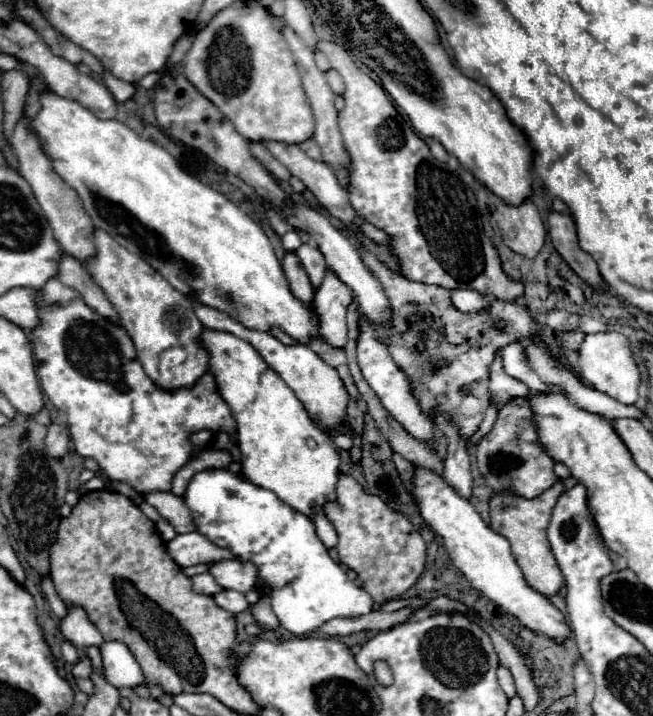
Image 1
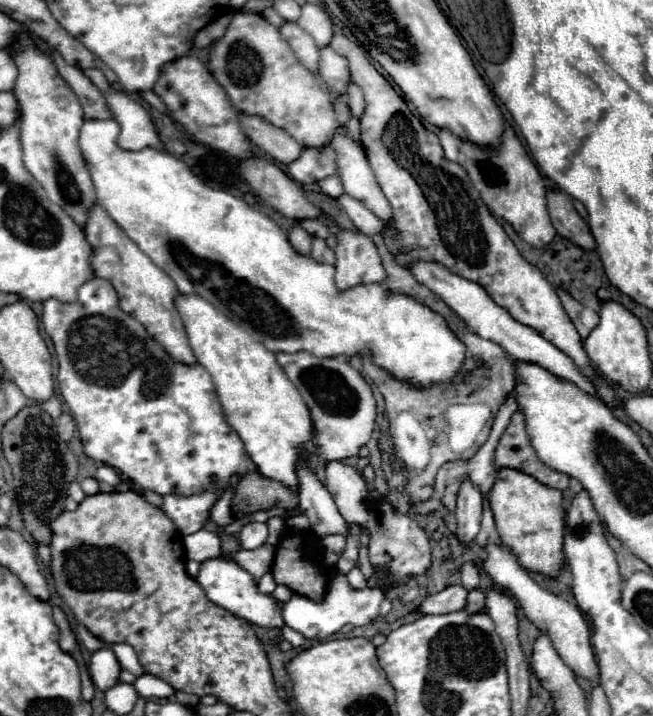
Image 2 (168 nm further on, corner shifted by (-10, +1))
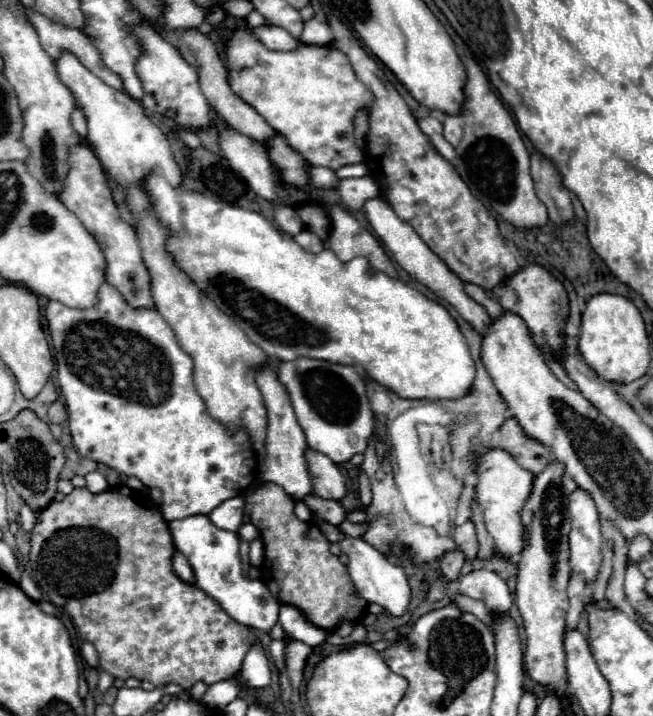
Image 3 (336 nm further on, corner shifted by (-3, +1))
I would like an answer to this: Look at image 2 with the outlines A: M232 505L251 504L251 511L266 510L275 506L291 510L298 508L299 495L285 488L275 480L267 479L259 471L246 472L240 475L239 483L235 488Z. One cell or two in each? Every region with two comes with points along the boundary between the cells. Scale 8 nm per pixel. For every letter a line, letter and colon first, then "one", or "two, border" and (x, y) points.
A: one

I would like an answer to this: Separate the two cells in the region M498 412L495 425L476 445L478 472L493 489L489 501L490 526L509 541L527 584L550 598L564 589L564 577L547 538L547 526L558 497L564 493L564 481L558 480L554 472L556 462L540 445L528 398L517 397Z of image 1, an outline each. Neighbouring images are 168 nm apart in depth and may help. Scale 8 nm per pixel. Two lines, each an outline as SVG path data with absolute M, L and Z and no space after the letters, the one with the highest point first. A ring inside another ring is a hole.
M517 397L498 409L499 415L493 428L476 445L476 466L485 484L493 492L510 491L516 496L534 499L558 480L554 472L556 462L540 445L536 424L532 421L532 406L528 398Z
M557 480L550 489L534 499L516 496L510 491L493 492L489 501L490 526L495 533L501 534L510 543L513 557L523 573L523 577L535 591L552 597L564 589L564 577L552 553L547 538L547 526L558 497L564 493L564 481Z

